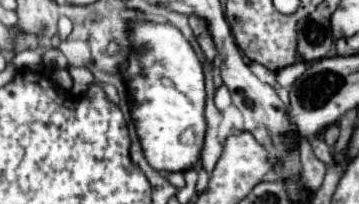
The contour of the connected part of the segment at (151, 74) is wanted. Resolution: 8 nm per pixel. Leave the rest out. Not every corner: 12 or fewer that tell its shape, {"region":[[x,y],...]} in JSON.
{"region":[[142,20],[128,86],[144,156],[200,164],[202,62],[182,32]]}

